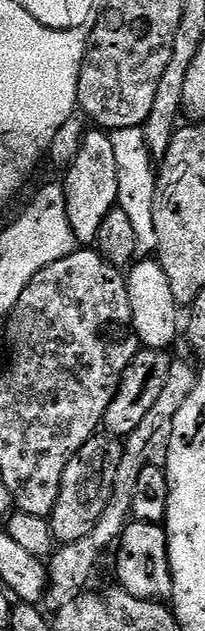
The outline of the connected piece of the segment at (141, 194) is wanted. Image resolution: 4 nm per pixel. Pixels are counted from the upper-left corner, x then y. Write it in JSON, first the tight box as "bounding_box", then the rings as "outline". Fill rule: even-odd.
{"bounding_box":[110,127,158,259],"outline":[[[141,127],[113,129],[110,133],[114,143],[114,159],[118,163],[118,199],[117,206],[126,211],[130,223],[134,226],[134,235],[138,235],[137,254],[148,259],[158,247],[158,231],[154,231],[154,191],[156,190],[157,166],[151,151],[148,150],[146,135]]]}

